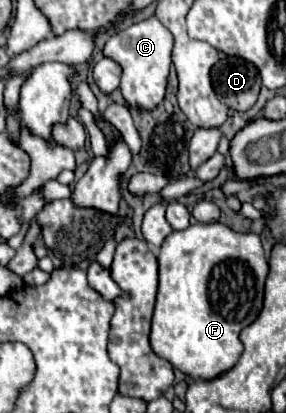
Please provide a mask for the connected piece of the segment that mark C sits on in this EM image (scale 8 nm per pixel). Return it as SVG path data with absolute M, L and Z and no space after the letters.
M156 17L132 23L130 27L124 27L110 35L102 53L118 61L124 69L120 91L128 107L136 107L138 111L152 111L164 99L172 41L172 33Z

